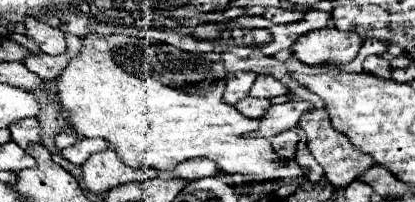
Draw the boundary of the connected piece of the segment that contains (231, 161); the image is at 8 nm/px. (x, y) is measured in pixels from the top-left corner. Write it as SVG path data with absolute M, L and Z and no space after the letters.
M118 34L84 36L80 54L54 82L58 104L68 112L68 126L78 136L110 142L128 166L148 164L156 170L174 170L184 160L208 158L220 166L222 174L258 176L274 186L304 182L296 160L280 162L268 140L242 136L250 128L258 128L258 120L250 120L222 102L226 78L216 68L224 66L206 60L196 64L188 52L168 44L142 46L140 40Z

